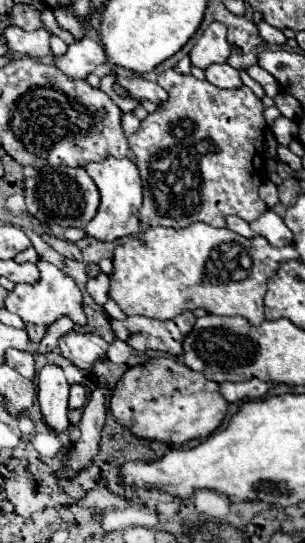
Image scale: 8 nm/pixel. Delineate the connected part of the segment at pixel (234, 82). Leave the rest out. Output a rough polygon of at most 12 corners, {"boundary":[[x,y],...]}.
{"boundary":[[228,62],[210,64],[206,80],[218,88],[242,86]]}

